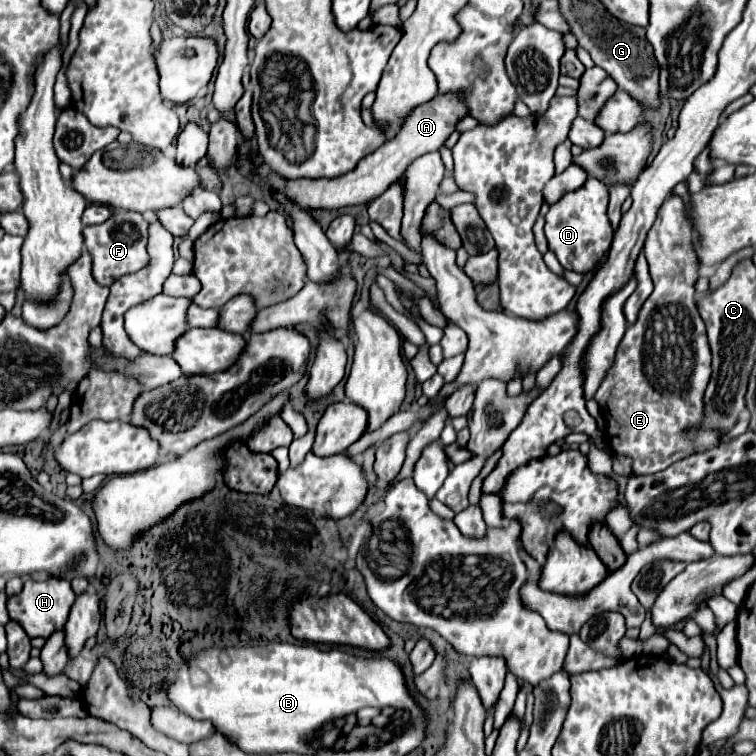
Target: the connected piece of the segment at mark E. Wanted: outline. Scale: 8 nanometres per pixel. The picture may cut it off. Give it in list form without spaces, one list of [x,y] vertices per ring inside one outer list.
[[[668,194],[658,210],[656,222],[650,228],[644,254],[650,266],[650,278],[654,282],[654,292],[640,308],[636,324],[628,326],[614,364],[600,382],[594,400],[604,406],[606,418],[606,442],[614,454],[624,454],[634,460],[634,474],[654,474],[666,470],[670,464],[688,458],[698,452],[706,452],[722,442],[718,430],[704,430],[700,424],[704,420],[704,390],[710,380],[710,348],[706,338],[706,326],[698,314],[694,302],[694,282],[698,278],[698,260],[692,250],[690,224],[686,220],[684,202],[676,194]]]

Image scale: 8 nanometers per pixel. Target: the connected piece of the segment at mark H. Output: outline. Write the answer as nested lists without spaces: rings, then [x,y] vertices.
[[[48,578],[48,580],[42,580],[42,582],[26,580],[22,594],[8,598],[6,608],[8,608],[10,618],[14,622],[18,622],[26,630],[28,636],[48,638],[54,630],[64,628],[74,598],[76,598],[76,594],[70,586],[70,580],[66,580],[66,578]]]

